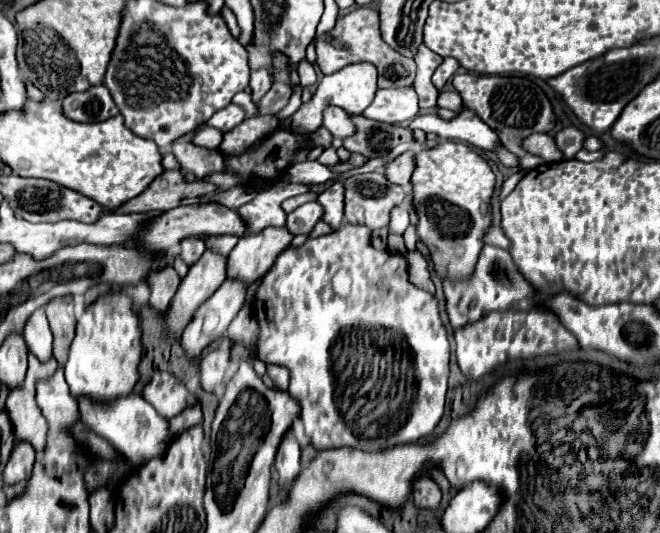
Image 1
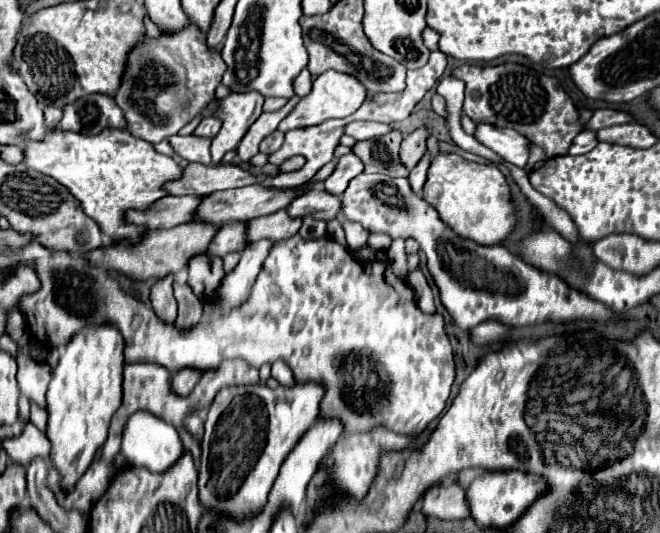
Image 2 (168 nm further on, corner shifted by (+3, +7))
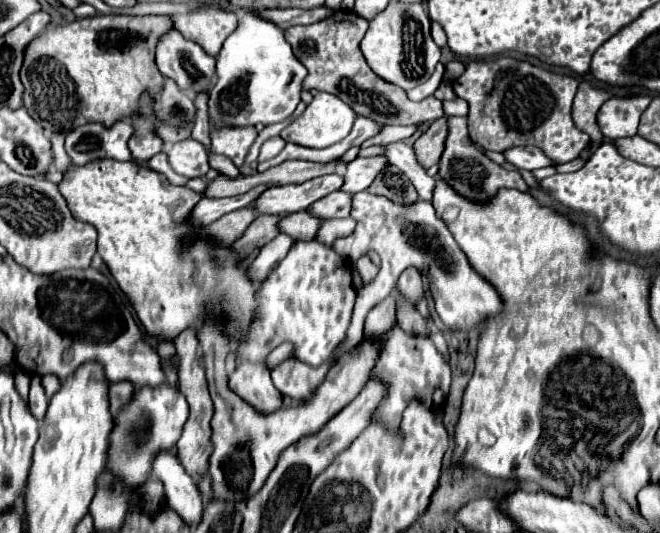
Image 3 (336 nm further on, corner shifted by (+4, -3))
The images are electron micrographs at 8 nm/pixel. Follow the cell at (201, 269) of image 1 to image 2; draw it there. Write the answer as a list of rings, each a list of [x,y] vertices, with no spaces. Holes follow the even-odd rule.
[[[229,223],[217,231],[217,237],[213,237],[213,241],[209,243],[207,255],[223,257],[231,251],[241,253],[243,249],[245,249],[245,225],[243,223]]]

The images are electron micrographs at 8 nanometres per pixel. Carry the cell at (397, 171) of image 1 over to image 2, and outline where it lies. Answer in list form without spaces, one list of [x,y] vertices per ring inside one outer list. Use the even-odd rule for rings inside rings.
[[[417,129],[417,131],[413,131],[409,137],[405,137],[403,139],[403,143],[401,143],[401,163],[407,167],[407,169],[413,169],[417,163],[419,163],[419,159],[421,159],[421,155],[425,153],[425,139],[427,139],[427,129]]]

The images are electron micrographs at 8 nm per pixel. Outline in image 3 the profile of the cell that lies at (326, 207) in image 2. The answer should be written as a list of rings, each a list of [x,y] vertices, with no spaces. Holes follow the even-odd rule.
[[[336,191],[336,193],[330,193],[322,199],[318,199],[310,209],[308,209],[312,215],[320,217],[320,219],[340,219],[340,217],[348,217],[350,211],[352,211],[352,193],[346,193],[346,191]]]

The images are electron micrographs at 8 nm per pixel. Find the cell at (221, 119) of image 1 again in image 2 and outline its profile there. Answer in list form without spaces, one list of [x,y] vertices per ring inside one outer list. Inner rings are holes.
[[[205,115],[199,123],[199,127],[195,129],[195,135],[201,135],[201,137],[215,137],[221,129],[221,119],[219,117],[213,117],[213,115]]]

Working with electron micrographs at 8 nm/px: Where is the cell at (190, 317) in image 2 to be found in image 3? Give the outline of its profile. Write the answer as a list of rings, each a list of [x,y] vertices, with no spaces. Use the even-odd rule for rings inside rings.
[[[188,329],[182,331],[176,339],[176,353],[180,359],[180,371],[178,371],[178,381],[180,381],[180,393],[186,397],[188,405],[190,405],[190,417],[184,425],[184,433],[176,445],[176,457],[180,459],[180,463],[184,465],[184,471],[188,471],[188,475],[194,475],[194,479],[200,479],[206,471],[208,471],[208,459],[212,455],[212,427],[210,427],[210,419],[214,415],[214,405],[208,393],[208,383],[206,383],[206,375],[204,375],[204,367],[196,361],[196,347],[198,347],[198,339],[196,339],[196,331]]]

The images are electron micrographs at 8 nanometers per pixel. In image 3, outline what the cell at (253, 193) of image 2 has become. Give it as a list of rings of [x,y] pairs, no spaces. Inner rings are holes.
[[[332,173],[332,175],[310,179],[306,183],[272,187],[254,201],[254,207],[258,209],[258,213],[290,215],[296,211],[304,211],[320,197],[324,197],[332,191],[338,191],[342,187],[342,183],[344,183],[344,177],[338,173]]]

